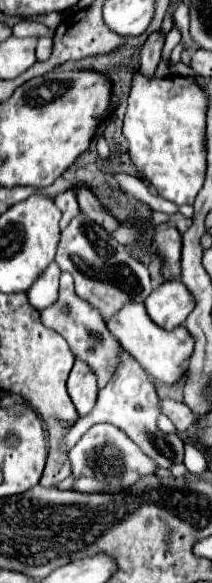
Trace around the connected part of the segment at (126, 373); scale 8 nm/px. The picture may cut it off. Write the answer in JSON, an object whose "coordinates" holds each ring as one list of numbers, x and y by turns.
{"coordinates":[[120,349,118,367,116,367,112,379,108,381,108,385,104,389,100,389,94,409,88,413,88,417,78,419,74,429,70,429,70,433,66,435,66,451,94,423,112,423,114,427,122,429,152,461,156,461,156,465,168,469,172,463,182,463,182,459,184,459,184,441,178,435,158,431,158,427,156,427,158,415,160,415,160,397,156,395,154,383,150,381,148,373,142,369,142,365,136,363,136,359,126,349]]}

